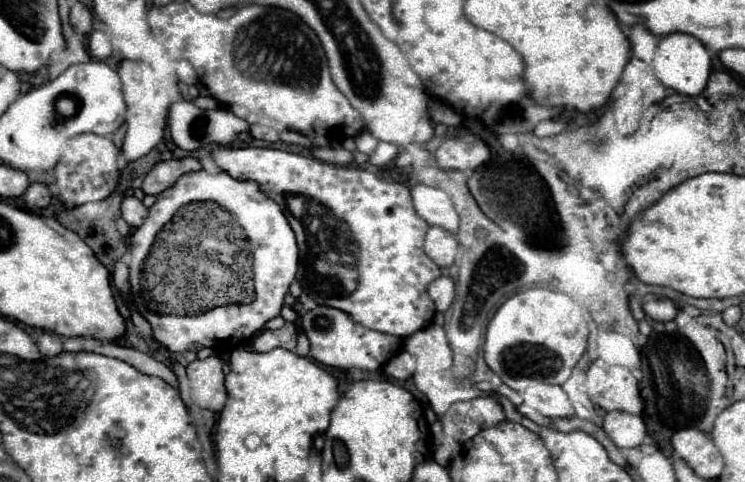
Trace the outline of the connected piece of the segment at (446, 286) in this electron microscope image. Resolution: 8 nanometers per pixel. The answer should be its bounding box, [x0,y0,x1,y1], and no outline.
[428,277,454,311]

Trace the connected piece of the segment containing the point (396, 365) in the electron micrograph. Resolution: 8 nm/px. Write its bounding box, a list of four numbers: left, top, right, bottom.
[384,351,416,381]

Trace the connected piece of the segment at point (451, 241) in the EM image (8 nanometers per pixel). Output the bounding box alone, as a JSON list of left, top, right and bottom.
[424,227,456,267]

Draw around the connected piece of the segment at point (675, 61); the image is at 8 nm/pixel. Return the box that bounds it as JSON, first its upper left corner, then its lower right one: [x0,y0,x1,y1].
[650,33,710,97]

